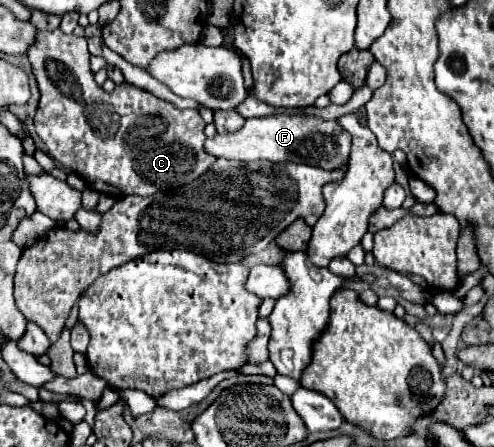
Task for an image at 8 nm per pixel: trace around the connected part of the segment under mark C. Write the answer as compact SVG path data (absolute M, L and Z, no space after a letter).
M59 28L43 30L38 32L37 44L29 48L27 55L41 90L39 110L35 114L35 130L45 142L49 156L77 172L89 188L115 198L125 194L151 196L163 190L163 186L177 188L193 182L215 162L215 158L203 150L203 142L207 140L203 134L205 122L195 110L179 110L133 84L121 84L111 94L99 88L89 68L89 50L85 38L63 34Z

